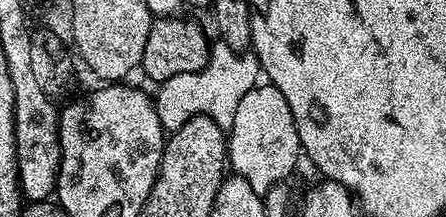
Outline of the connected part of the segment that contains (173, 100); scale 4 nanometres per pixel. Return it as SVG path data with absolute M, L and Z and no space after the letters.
M222 40L216 41L211 46L211 55L203 70L173 76L158 83L156 90L159 91L153 94L157 116L167 132L181 128L185 120L195 116L209 116L218 126L229 128L234 122L237 104L257 85L260 78L259 59L254 53L240 52L229 48L229 44Z

